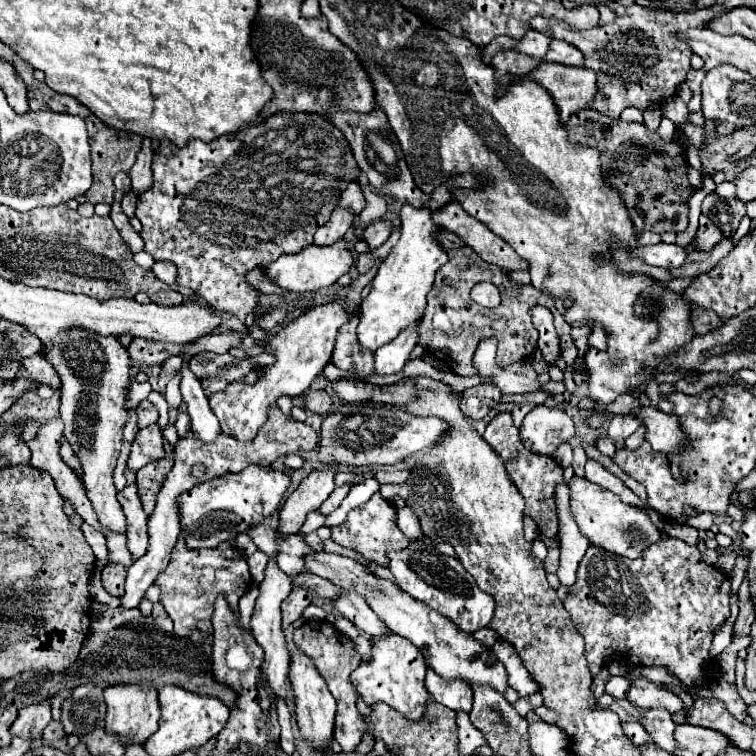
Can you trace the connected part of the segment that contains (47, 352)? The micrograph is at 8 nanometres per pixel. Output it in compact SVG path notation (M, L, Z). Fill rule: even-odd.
M69 331L55 343L53 349L43 349L43 355L57 373L61 375L61 419L65 425L65 439L75 449L81 467L83 467L83 487L87 489L87 497L93 503L93 509L99 515L99 521L113 529L125 533L125 515L117 501L117 489L113 483L113 469L117 463L117 457L123 447L123 427L129 421L129 407L127 407L127 383L131 375L131 361L127 355L127 349L115 339L115 337L99 337L91 331Z

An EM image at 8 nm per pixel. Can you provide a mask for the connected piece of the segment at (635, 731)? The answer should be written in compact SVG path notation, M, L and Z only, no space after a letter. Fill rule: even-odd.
M625 721L625 723L623 723L623 731L625 731L625 735L627 735L631 741L635 741L637 745L649 745L649 743L653 743L651 735L643 729L643 725L641 725L639 721Z

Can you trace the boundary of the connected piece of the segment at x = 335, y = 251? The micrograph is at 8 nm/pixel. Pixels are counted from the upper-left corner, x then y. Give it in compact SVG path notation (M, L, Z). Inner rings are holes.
M341 237L333 245L307 245L303 251L295 255L281 255L275 263L271 263L271 267L267 267L265 275L279 287L301 293L301 291L313 291L333 285L341 275L349 273L353 265L355 265L353 245L345 237Z

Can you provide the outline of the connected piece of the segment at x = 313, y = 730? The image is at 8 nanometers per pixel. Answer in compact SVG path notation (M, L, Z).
M299 647L291 653L291 689L293 689L293 701L295 701L295 713L297 723L301 729L301 735L307 743L311 743L315 749L327 749L329 739L333 737L333 719L335 719L335 699L331 691L327 689L327 683L323 675L319 675L313 659L303 653Z

